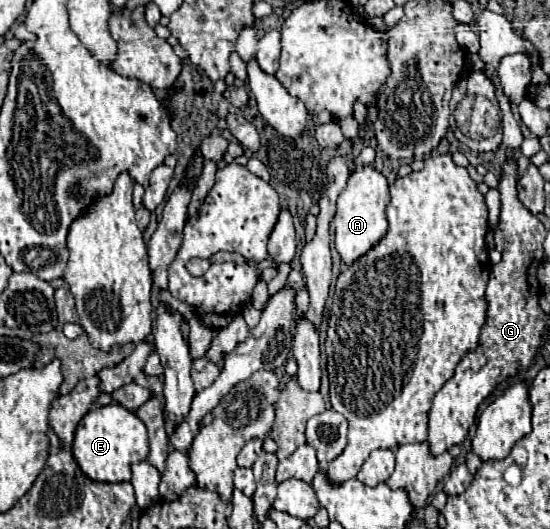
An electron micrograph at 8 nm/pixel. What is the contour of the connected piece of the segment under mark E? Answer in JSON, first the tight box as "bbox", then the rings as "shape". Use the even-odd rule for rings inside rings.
{"bbox":[73,405,149,483],"shape":[[[121,405],[91,409],[79,423],[73,441],[73,457],[87,477],[93,481],[119,483],[131,479],[131,465],[147,459],[149,439],[143,421]]]}

